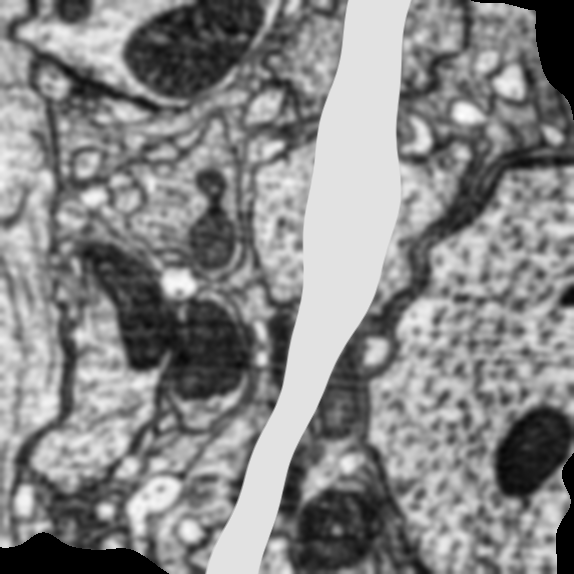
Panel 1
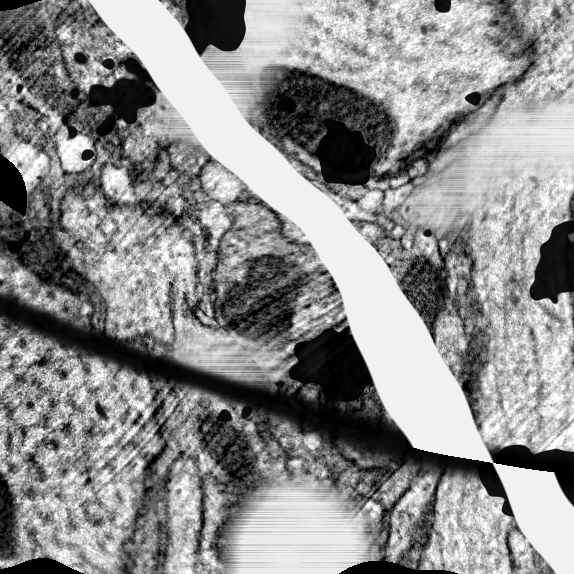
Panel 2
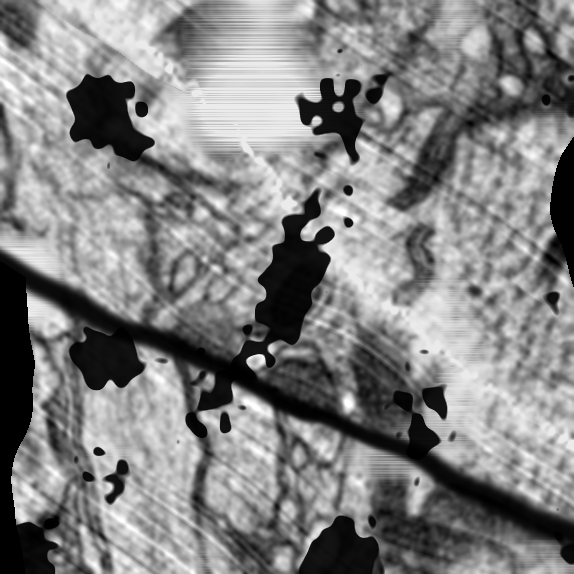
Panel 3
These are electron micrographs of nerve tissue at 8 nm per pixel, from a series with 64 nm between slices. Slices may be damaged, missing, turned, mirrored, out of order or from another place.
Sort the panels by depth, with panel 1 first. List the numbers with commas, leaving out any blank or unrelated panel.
1, 3, 2

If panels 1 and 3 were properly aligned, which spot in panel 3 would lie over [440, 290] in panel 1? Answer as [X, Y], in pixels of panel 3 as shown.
[450, 281]

